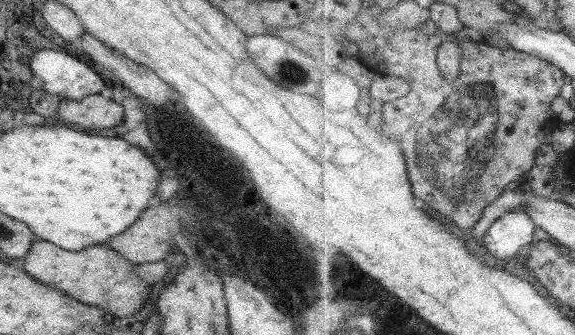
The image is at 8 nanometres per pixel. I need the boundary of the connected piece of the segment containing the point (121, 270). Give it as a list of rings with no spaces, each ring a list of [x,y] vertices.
[[[35,241],[25,257],[25,271],[37,281],[49,283],[81,303],[107,309],[117,317],[131,315],[141,309],[150,294],[151,285],[141,279],[136,268],[138,264],[115,253],[108,245],[100,244],[73,252],[47,241]]]

